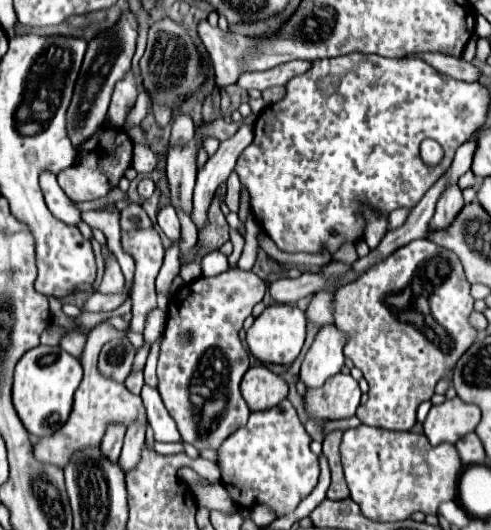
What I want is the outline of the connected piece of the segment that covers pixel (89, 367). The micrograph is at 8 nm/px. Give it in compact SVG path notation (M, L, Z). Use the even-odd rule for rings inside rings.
M107 322L97 324L93 330L89 330L87 334L87 344L81 356L81 366L83 366L83 380L81 386L75 392L75 404L73 404L73 412L67 420L67 424L57 430L53 436L45 436L39 440L39 444L35 446L35 458L47 464L55 464L55 466L65 466L71 458L71 454L83 446L95 446L101 442L103 434L105 434L105 426L109 422L123 422L125 426L133 420L145 422L147 424L147 416L145 416L145 408L141 402L141 396L135 396L127 390L125 384L115 384L111 378L105 378L99 370L97 370L97 356L99 350L105 342L109 342L111 338L125 338L125 332L119 332L117 328L113 328Z

